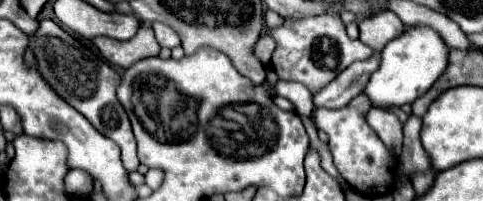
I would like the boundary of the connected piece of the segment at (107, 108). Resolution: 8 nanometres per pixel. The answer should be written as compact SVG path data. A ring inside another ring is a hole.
M43 19L39 23L37 35L33 39L33 51L37 57L37 65L47 83L67 101L71 103L87 121L105 137L113 139L121 149L121 161L127 171L137 171L139 159L135 153L135 137L131 131L129 117L121 103L115 97L115 91L121 83L121 75L109 67L99 55L95 55L89 47L81 45L75 37L63 31L55 21Z

